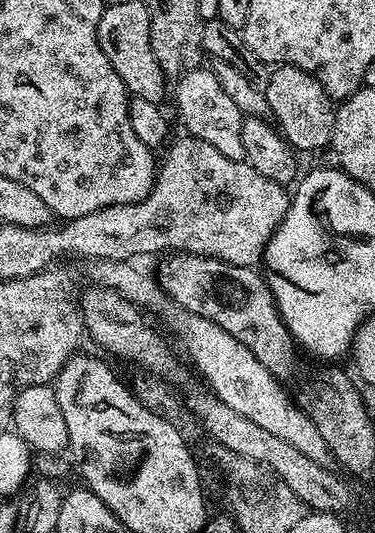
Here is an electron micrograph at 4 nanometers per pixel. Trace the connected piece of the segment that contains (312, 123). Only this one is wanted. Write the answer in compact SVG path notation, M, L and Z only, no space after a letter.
M289 64L273 67L267 73L267 80L268 84L263 85L264 97L271 119L278 125L285 140L300 154L316 152L324 147L327 149L332 143L336 113L334 101L322 82L318 82L318 78L314 78L306 70L298 70L298 66Z

